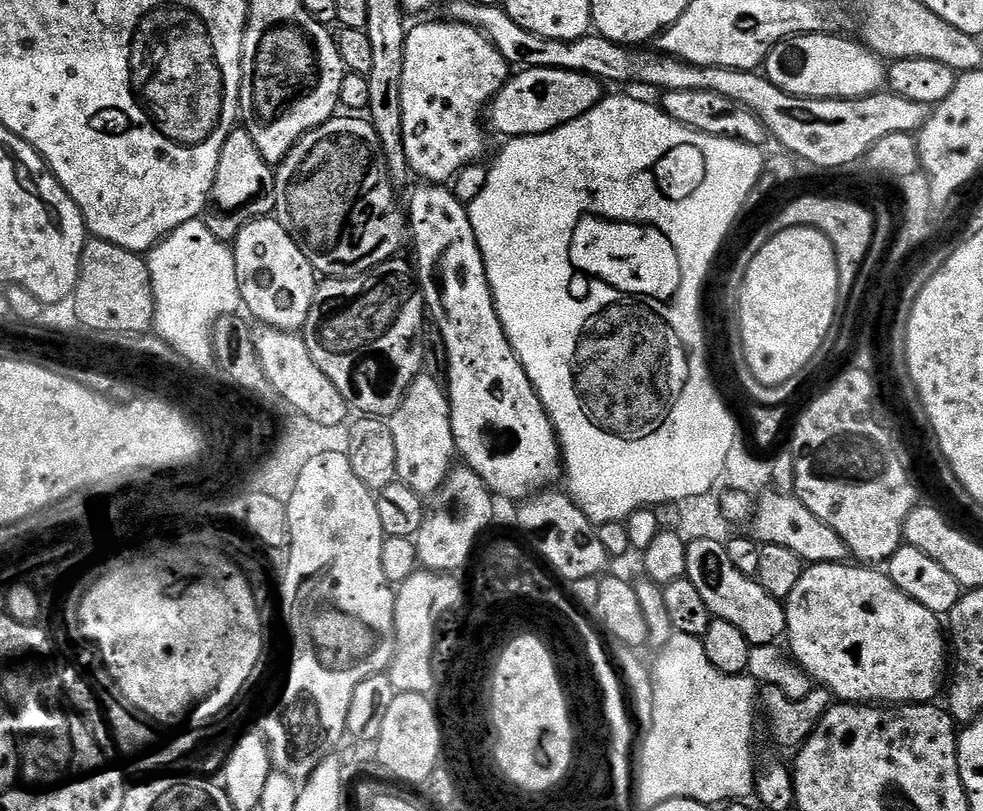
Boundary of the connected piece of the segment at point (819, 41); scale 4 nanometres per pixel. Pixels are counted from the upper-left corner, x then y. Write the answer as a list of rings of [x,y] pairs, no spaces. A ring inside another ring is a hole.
[[[817,34],[814,36],[789,36],[770,50],[762,68],[768,80],[774,82],[786,94],[805,96],[808,100],[856,100],[860,96],[873,95],[885,87],[886,64],[875,56],[863,43],[855,39],[844,40],[840,34]]]

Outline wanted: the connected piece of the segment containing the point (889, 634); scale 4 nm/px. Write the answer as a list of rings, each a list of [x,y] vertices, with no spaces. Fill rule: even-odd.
[[[852,562],[813,564],[805,567],[798,586],[786,601],[787,651],[804,675],[827,688],[837,701],[846,704],[903,706],[935,701],[940,679],[945,679],[946,632],[939,615],[914,602],[883,571]]]

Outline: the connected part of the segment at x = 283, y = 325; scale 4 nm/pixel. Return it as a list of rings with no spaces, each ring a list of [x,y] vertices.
[[[275,217],[249,220],[232,242],[241,303],[261,325],[299,333],[314,302],[318,273]]]

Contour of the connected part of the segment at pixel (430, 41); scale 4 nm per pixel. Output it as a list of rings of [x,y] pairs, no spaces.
[[[441,18],[437,24],[420,24],[417,28],[408,28],[402,62],[402,142],[408,167],[415,175],[417,172],[421,176],[421,181],[447,185],[467,164],[475,164],[481,159],[485,132],[482,113],[509,75],[510,65],[506,58],[498,54],[483,32],[468,24],[454,24]]]

